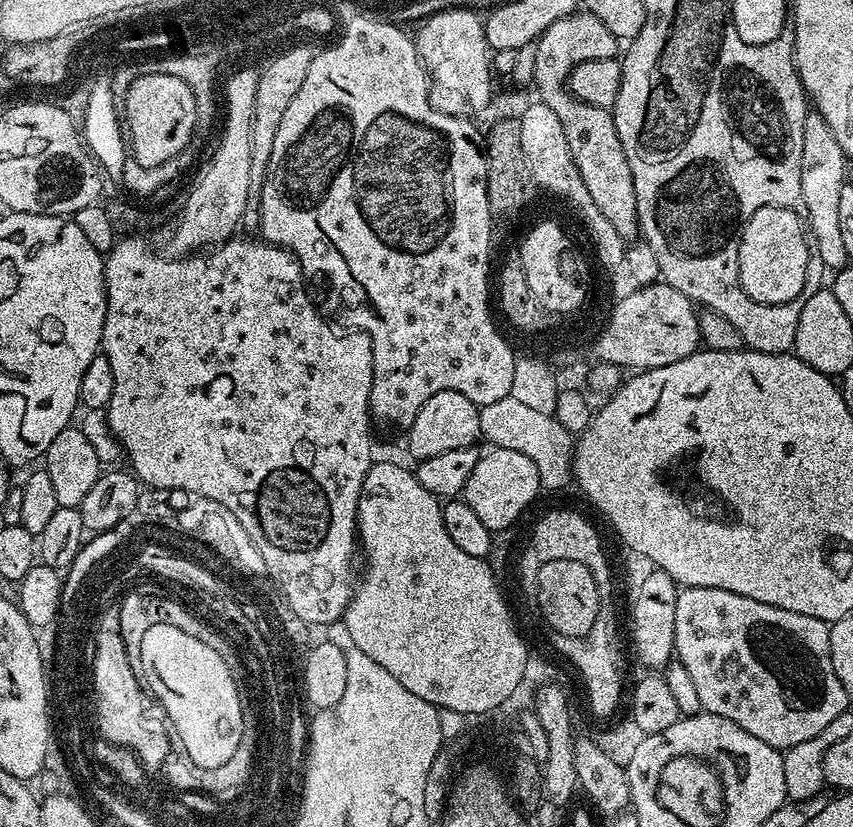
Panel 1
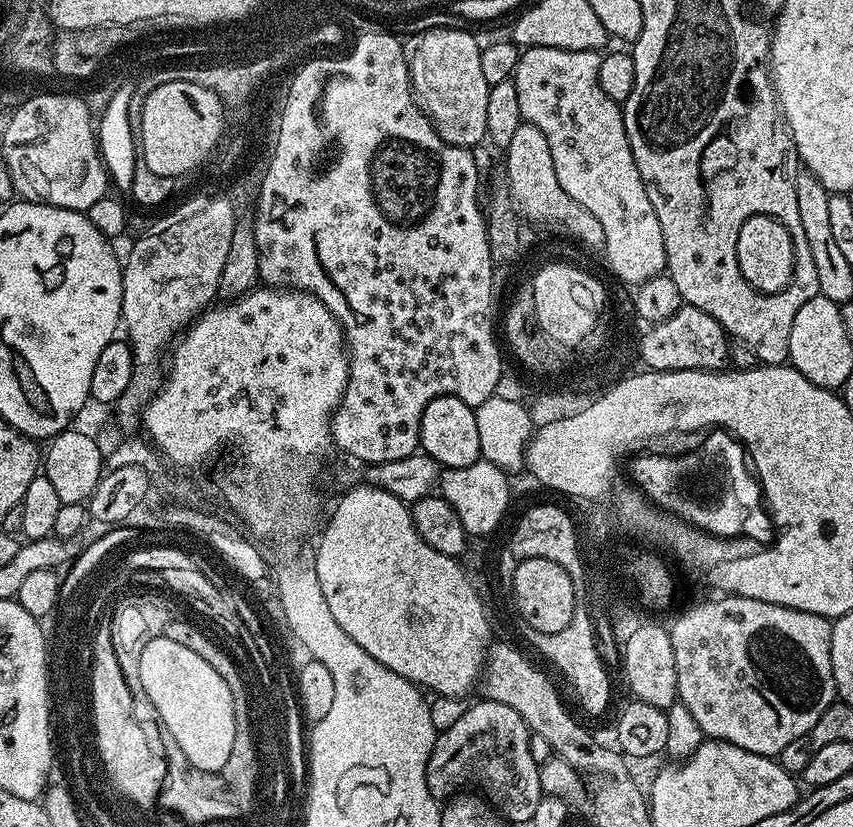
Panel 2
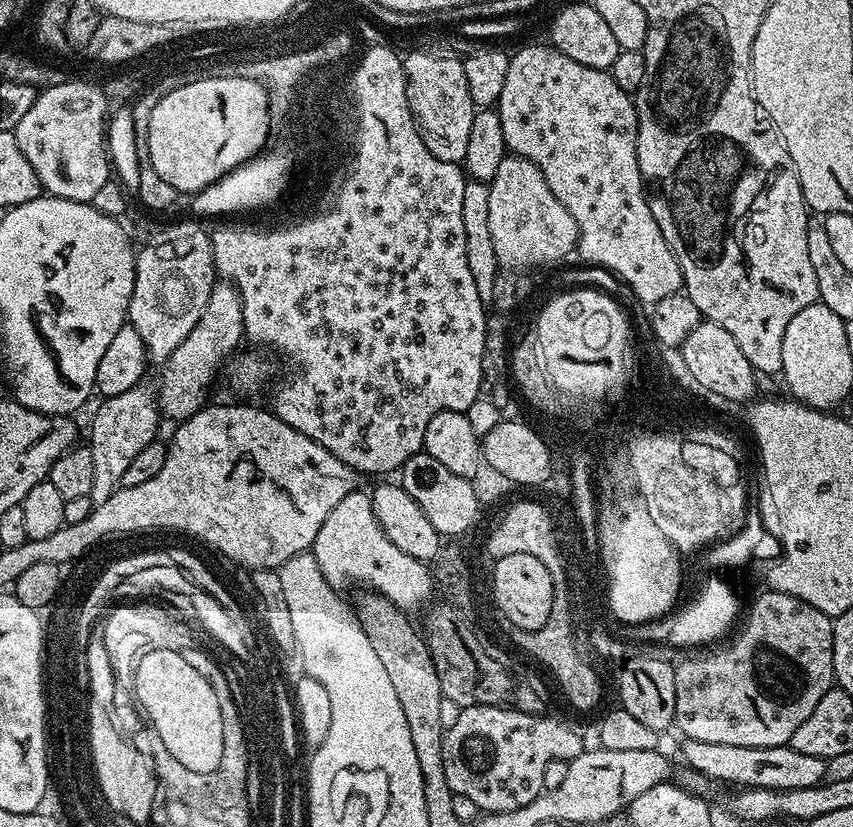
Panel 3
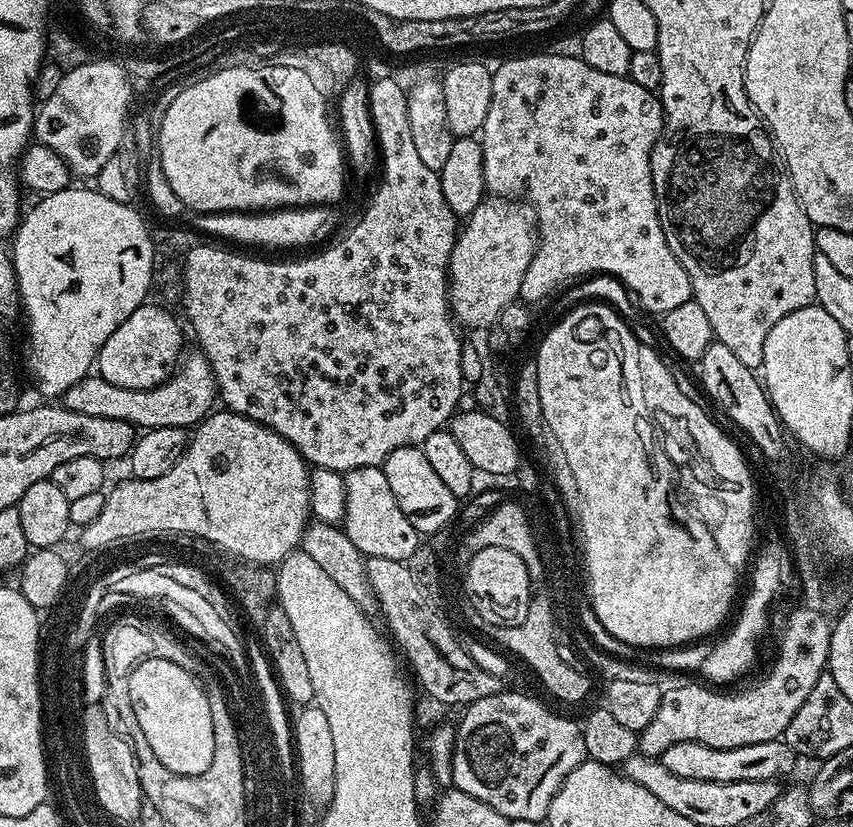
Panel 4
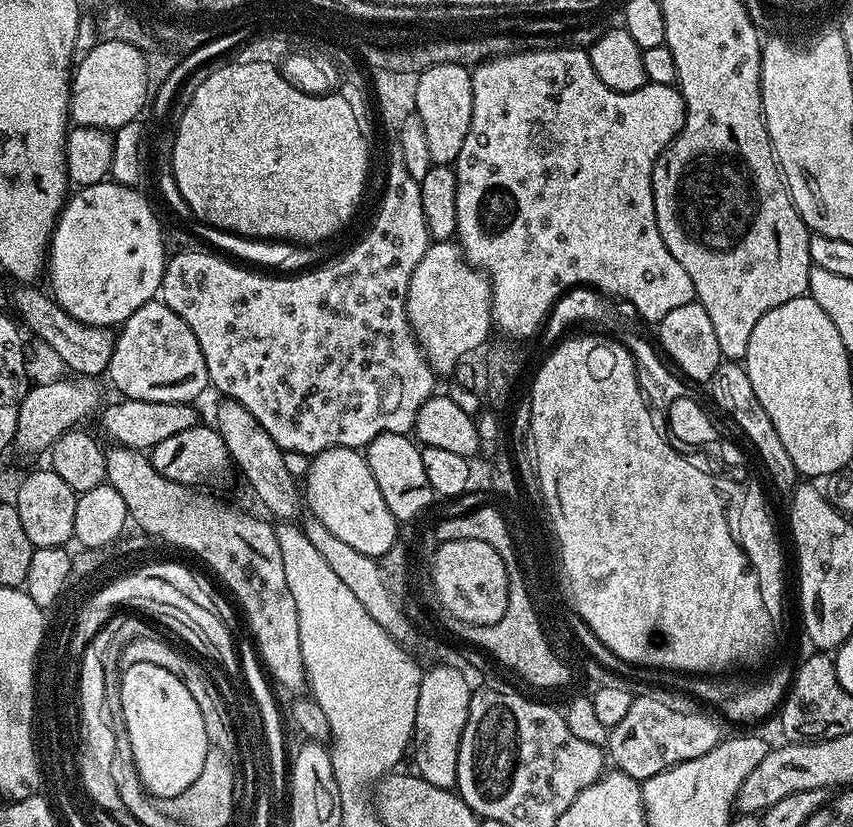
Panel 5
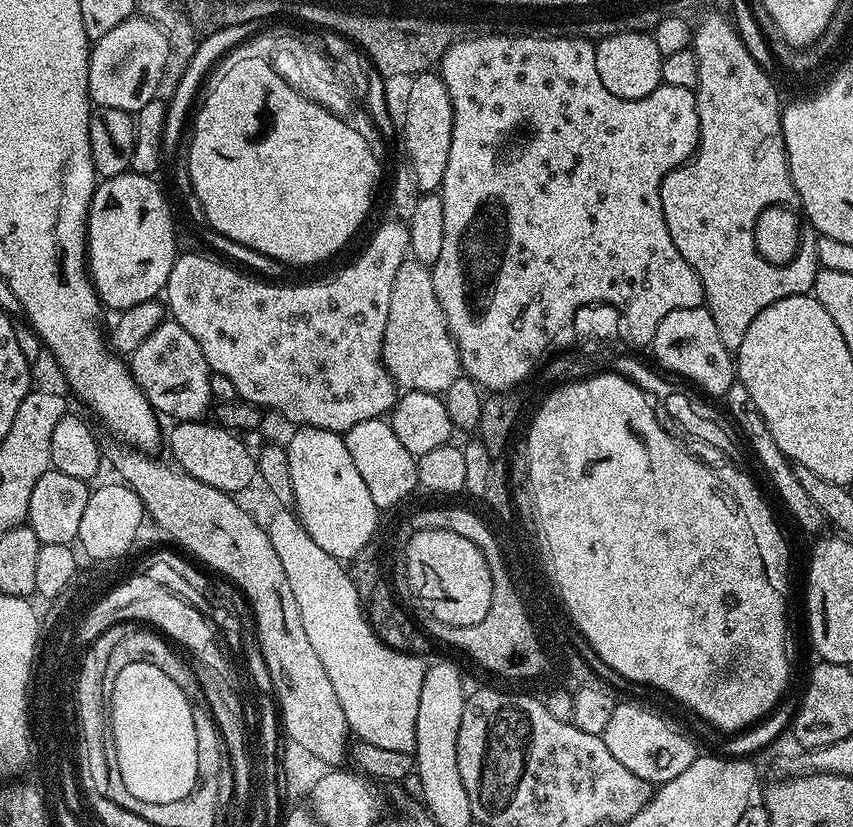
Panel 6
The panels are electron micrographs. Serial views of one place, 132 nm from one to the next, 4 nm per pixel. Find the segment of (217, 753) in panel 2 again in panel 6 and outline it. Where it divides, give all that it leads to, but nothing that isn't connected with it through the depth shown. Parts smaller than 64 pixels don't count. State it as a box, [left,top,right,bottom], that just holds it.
[110,662,197,803]

